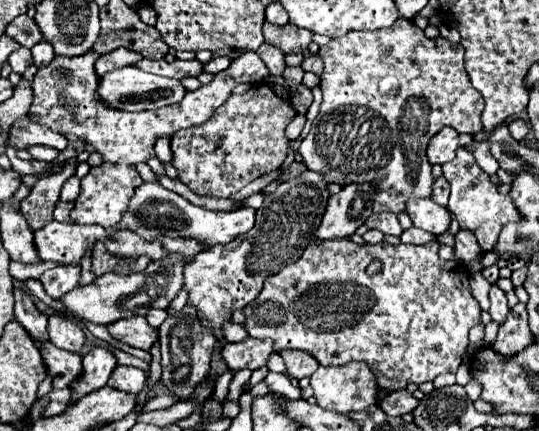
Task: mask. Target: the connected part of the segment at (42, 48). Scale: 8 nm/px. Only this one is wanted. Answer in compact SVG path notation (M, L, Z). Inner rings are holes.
M39 42L39 44L31 50L31 54L33 54L33 64L35 64L37 68L43 68L43 66L47 66L47 64L53 60L53 48L51 48L49 42Z

